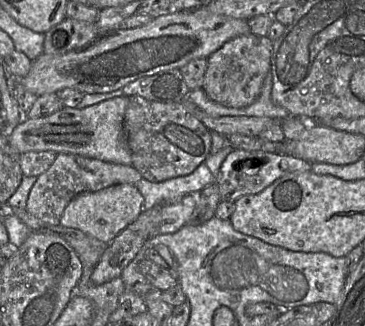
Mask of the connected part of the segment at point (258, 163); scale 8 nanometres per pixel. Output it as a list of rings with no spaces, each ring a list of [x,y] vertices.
[[[234,149],[223,161],[217,177],[220,201],[235,202],[242,196],[262,192],[274,181],[288,173],[311,170],[312,163],[299,158],[263,151]]]

